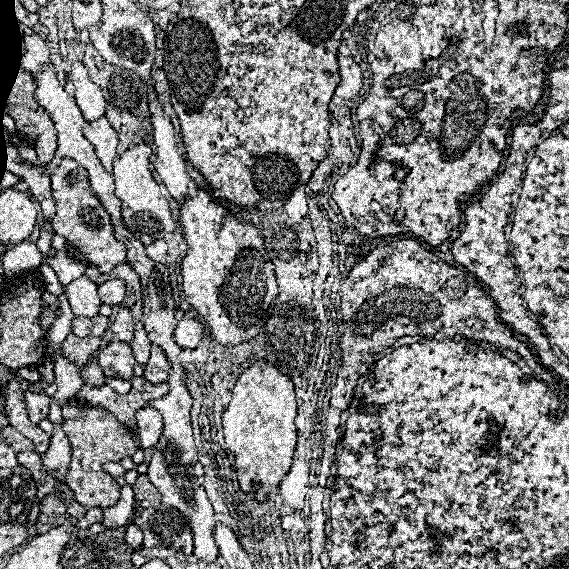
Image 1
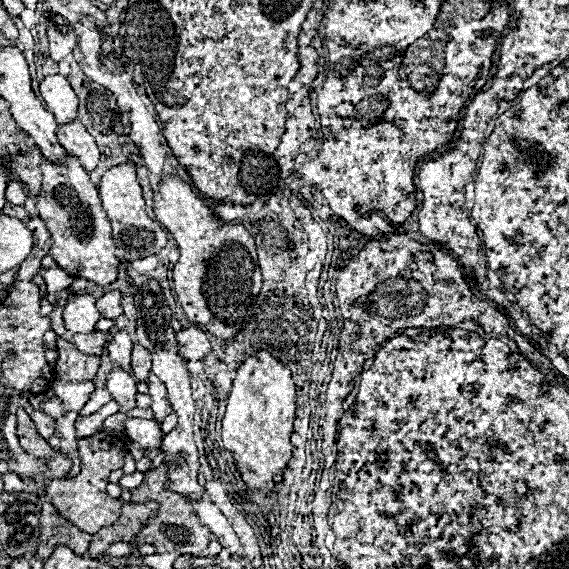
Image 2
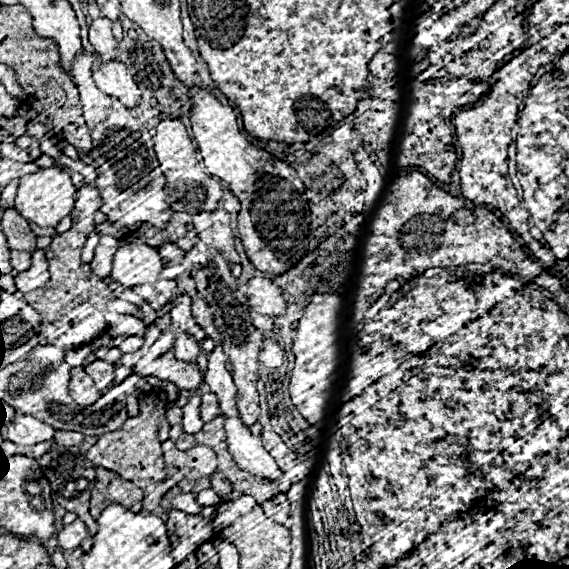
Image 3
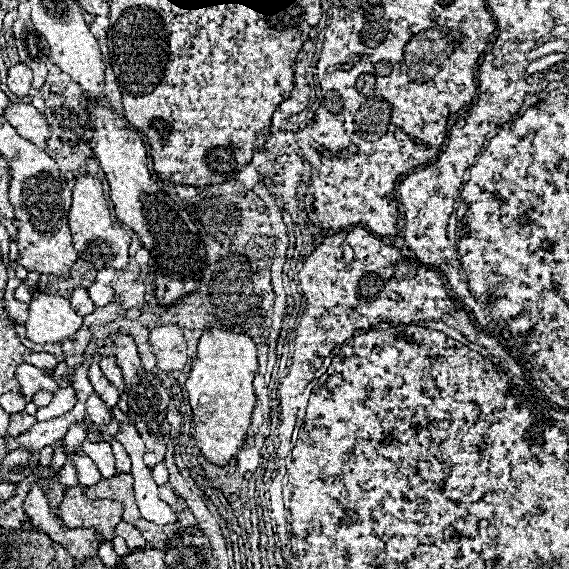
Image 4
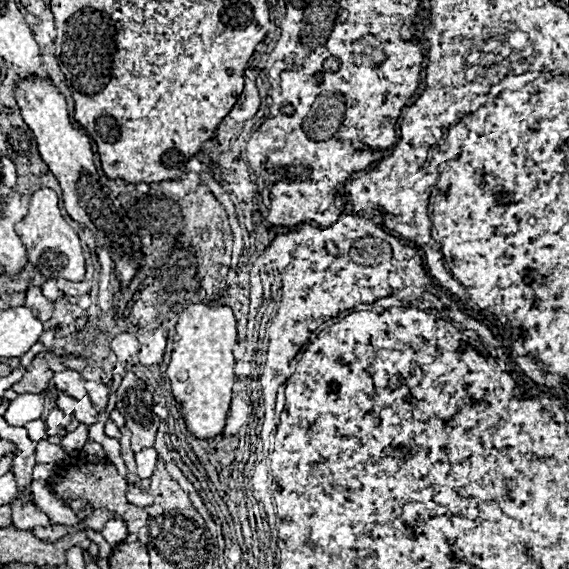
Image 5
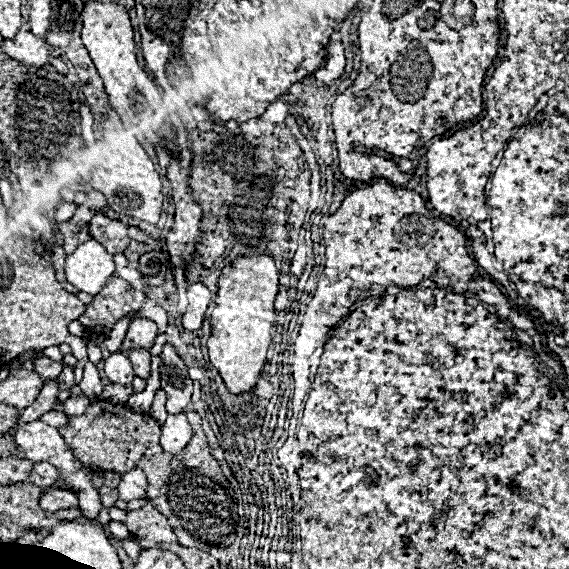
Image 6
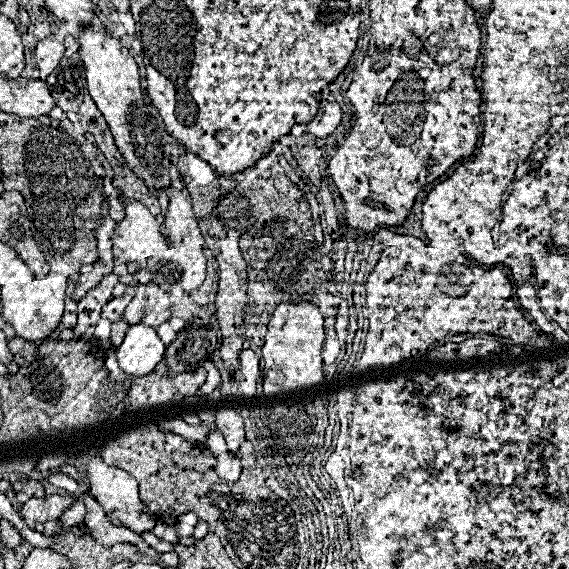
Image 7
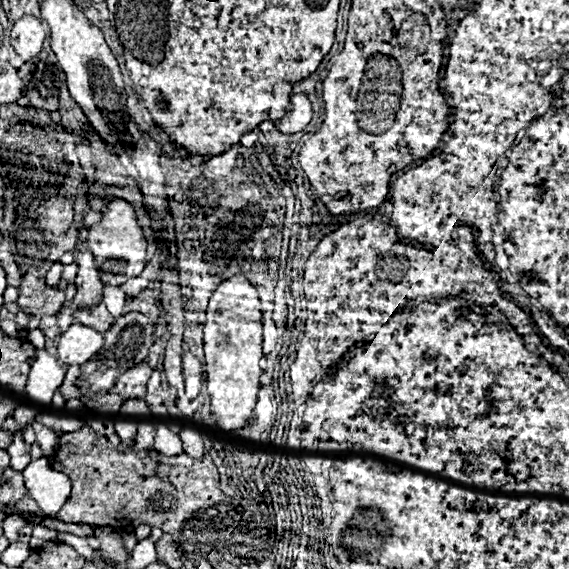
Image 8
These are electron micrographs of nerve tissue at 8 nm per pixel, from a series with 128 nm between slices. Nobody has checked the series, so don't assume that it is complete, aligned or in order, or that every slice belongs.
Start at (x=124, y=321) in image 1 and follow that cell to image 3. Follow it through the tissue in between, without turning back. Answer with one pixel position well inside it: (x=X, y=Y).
(x=181, y=315)

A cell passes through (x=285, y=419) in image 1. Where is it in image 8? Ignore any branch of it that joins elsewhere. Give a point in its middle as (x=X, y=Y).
(x=233, y=335)

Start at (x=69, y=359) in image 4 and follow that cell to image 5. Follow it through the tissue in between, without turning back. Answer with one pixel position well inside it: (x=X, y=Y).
(x=37, y=378)

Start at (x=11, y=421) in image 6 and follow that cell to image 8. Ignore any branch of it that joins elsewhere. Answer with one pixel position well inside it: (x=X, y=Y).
(x=12, y=489)

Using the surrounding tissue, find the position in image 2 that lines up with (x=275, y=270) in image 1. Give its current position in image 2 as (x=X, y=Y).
(x=266, y=275)

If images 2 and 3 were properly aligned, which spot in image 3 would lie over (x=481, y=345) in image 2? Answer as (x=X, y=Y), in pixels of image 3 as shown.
(x=507, y=292)

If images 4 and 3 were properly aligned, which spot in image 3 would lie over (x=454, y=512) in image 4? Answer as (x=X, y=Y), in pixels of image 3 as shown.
(x=518, y=451)

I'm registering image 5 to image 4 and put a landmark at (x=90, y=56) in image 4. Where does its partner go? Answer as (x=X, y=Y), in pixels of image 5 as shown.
(x=39, y=65)

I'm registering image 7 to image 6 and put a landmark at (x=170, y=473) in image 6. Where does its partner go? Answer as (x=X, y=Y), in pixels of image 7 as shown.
(x=225, y=504)

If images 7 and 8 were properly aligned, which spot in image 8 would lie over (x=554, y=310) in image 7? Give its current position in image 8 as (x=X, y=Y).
(x=514, y=270)

